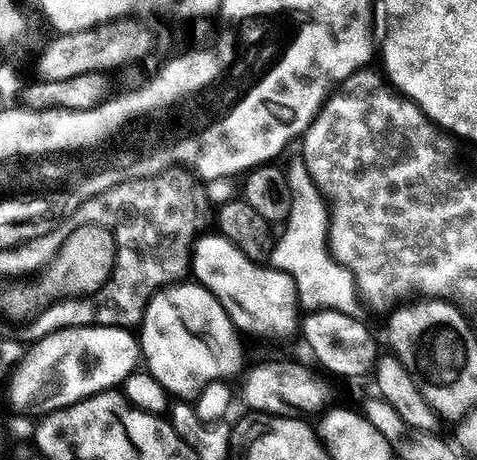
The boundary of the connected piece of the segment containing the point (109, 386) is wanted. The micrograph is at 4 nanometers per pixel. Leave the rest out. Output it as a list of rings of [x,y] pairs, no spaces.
[[[99,322],[87,327],[58,329],[48,336],[41,336],[29,348],[32,349],[29,352],[27,349],[21,355],[19,364],[11,370],[6,380],[8,400],[16,407],[16,410],[28,410],[24,408],[38,403],[44,396],[43,411],[45,413],[56,412],[60,408],[84,400],[87,396],[93,396],[95,392],[107,392],[115,389],[125,383],[131,372],[137,371],[142,360],[140,341],[129,329]]]

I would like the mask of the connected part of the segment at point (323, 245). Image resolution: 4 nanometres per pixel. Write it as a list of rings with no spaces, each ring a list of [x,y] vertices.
[[[296,154],[286,164],[288,185],[292,190],[292,205],[288,219],[283,221],[284,233],[279,233],[272,247],[271,267],[289,272],[296,281],[298,292],[312,310],[341,312],[347,316],[360,316],[361,301],[358,299],[356,279],[346,266],[336,261],[332,249],[328,247],[328,205],[326,197],[320,193],[304,165],[303,155]]]

